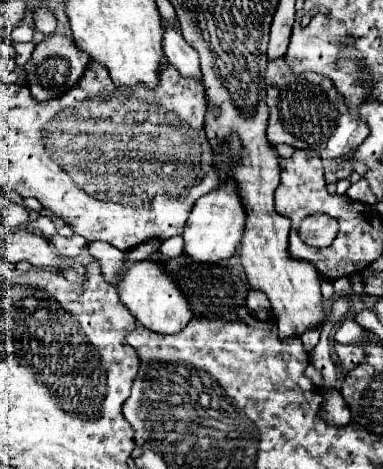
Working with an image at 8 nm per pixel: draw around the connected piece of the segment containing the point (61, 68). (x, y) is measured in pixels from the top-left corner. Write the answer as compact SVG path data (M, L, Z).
M53 35L53 37L45 39L43 43L39 43L35 47L31 59L25 63L25 73L27 73L27 81L29 81L33 99L49 101L49 99L61 97L65 91L69 91L71 87L77 85L77 81L85 73L87 65L89 65L89 55L85 55L83 51L77 51L75 43L69 41L67 37Z

